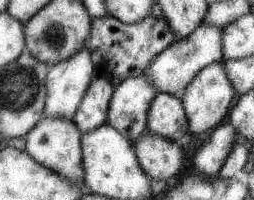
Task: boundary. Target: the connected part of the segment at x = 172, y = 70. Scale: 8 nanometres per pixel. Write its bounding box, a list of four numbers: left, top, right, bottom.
[142,22,223,95]

